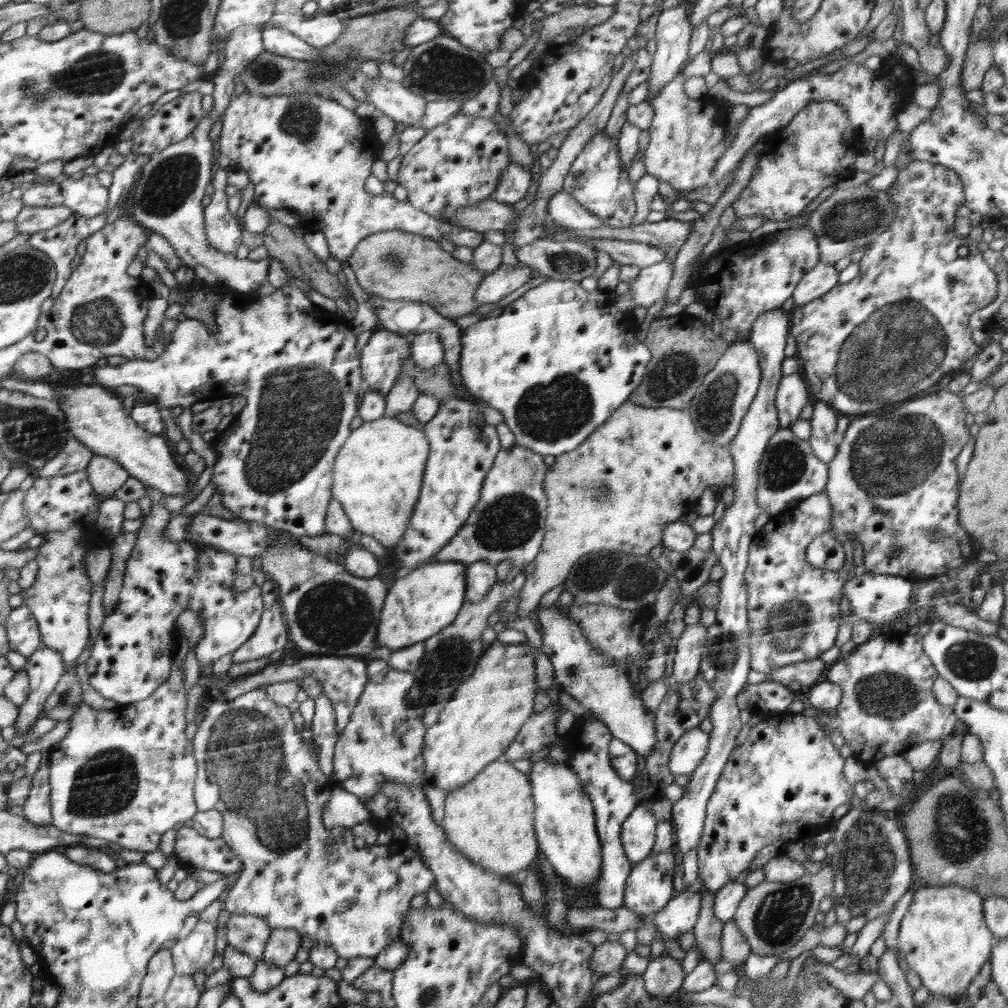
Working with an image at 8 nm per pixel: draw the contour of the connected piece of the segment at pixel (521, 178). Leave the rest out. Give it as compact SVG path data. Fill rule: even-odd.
M512 163L500 176L499 186L496 186L495 194L492 194L491 198L509 205L516 204L526 196L530 182L532 182L530 172L522 170L518 163Z

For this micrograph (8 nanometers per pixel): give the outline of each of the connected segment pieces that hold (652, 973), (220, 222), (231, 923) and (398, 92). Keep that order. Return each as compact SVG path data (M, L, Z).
M670 956L658 957L648 963L643 969L646 971L641 978L651 997L668 998L670 994L681 989L685 973L682 971L682 961Z
M220 169L215 174L213 185L216 190L212 203L207 206L207 234L210 246L226 254L237 254L242 246L242 226L228 208L228 179L229 171L226 169Z
M231 913L227 922L229 944L262 961L272 928L266 919L248 913Z
M382 76L371 79L364 86L370 103L384 115L407 127L417 127L426 108L426 100L404 87L401 82Z

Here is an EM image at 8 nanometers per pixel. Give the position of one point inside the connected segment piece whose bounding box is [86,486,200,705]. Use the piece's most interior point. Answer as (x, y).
(133, 656)

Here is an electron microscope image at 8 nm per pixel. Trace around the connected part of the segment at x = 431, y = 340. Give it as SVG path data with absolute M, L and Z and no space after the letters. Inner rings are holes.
M436 332L417 333L412 338L410 350L414 364L420 370L430 370L441 364L446 357L443 343L440 342L440 336Z

